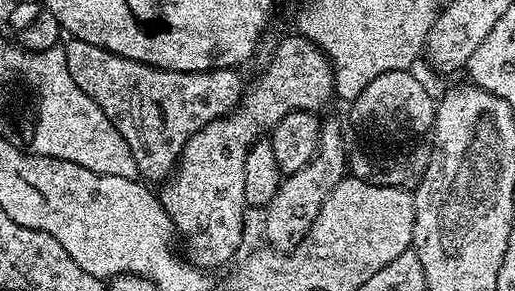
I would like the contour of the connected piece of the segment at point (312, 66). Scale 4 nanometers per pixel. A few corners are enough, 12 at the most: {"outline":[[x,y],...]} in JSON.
{"outline":[[302,34],[183,148],[159,197],[188,261],[212,272],[245,234],[247,152],[335,98]]}

